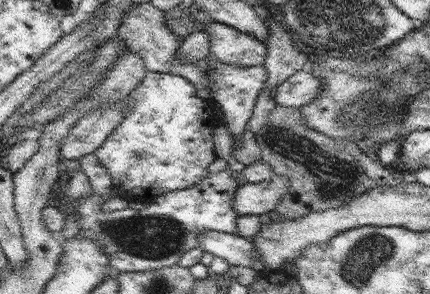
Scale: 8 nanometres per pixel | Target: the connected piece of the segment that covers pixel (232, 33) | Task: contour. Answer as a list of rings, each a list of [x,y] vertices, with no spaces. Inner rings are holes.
[[[207,20],[203,28],[209,35],[210,56],[237,66],[257,66],[265,62],[266,44],[227,24]]]

